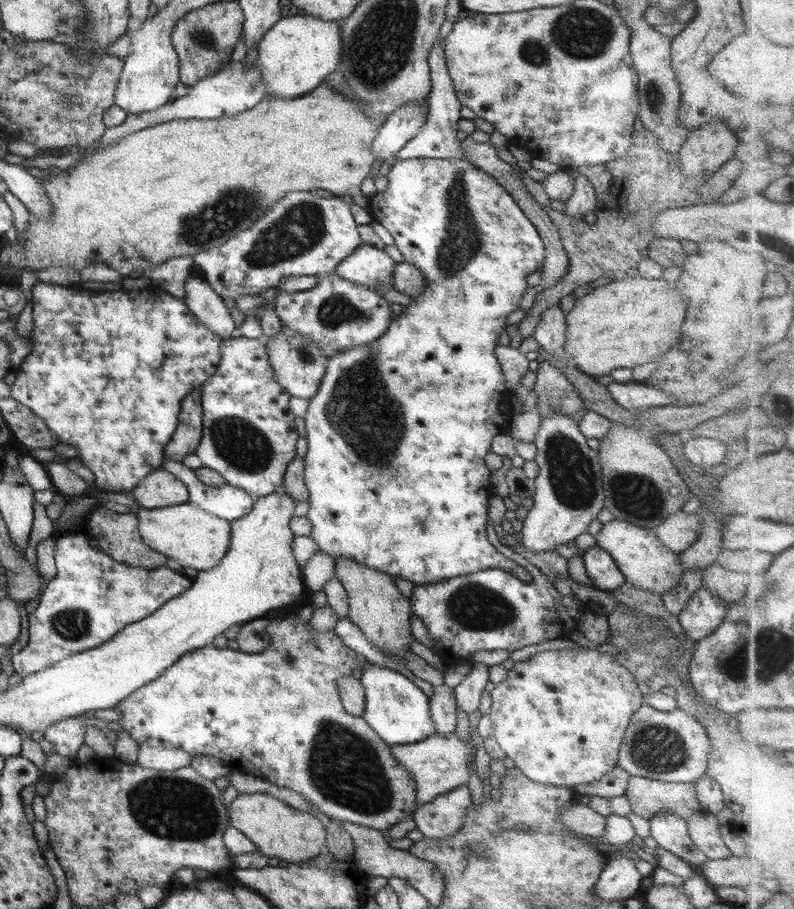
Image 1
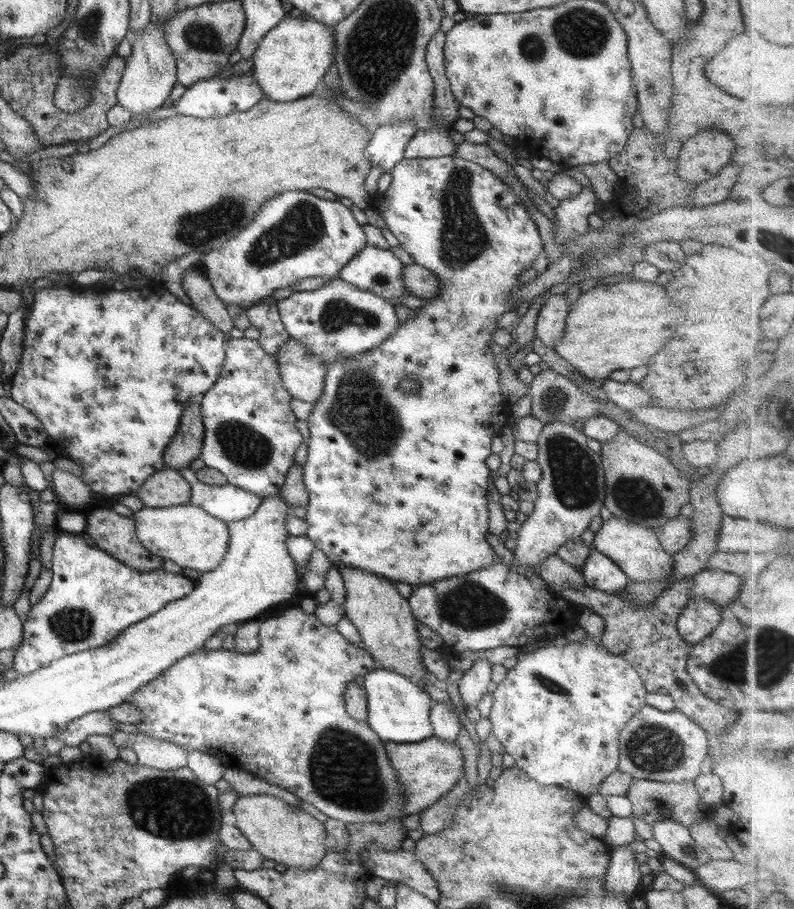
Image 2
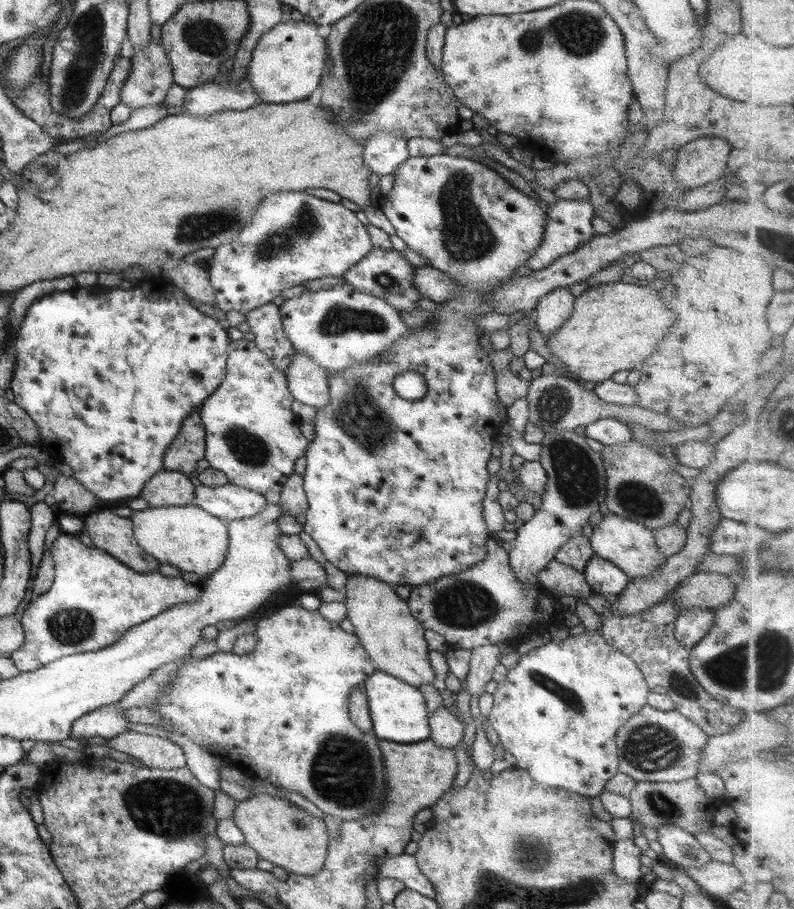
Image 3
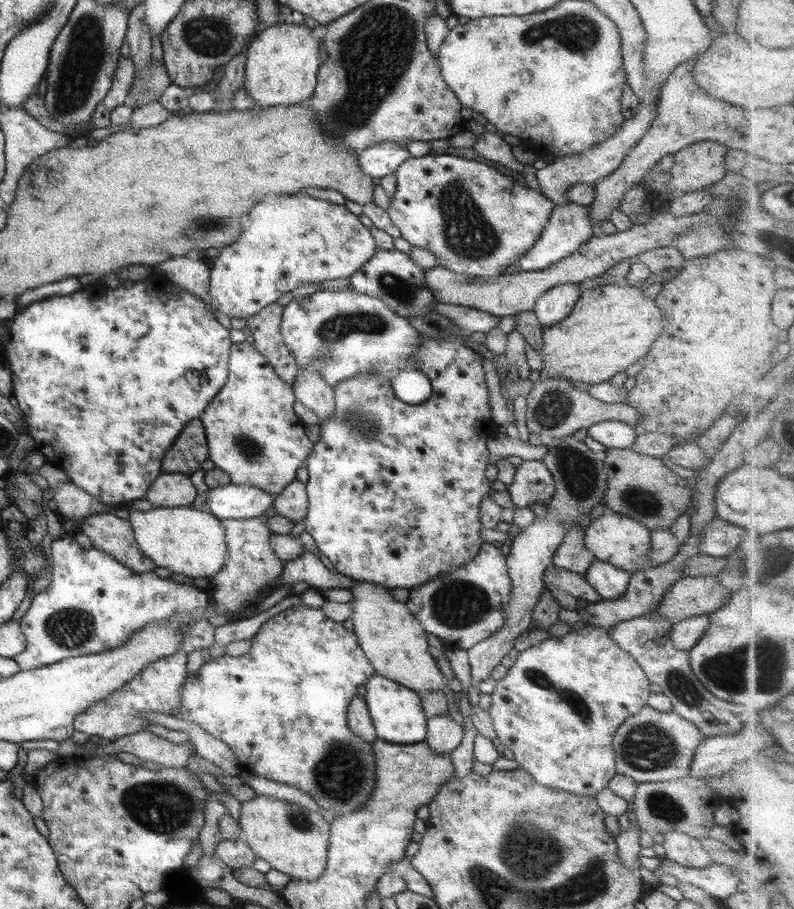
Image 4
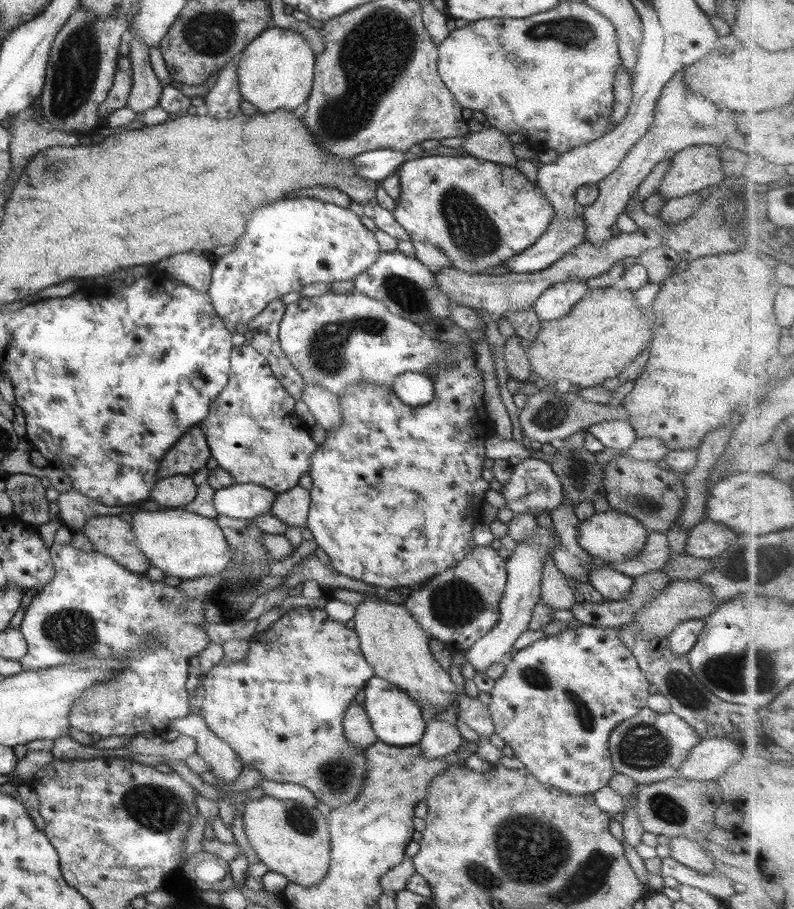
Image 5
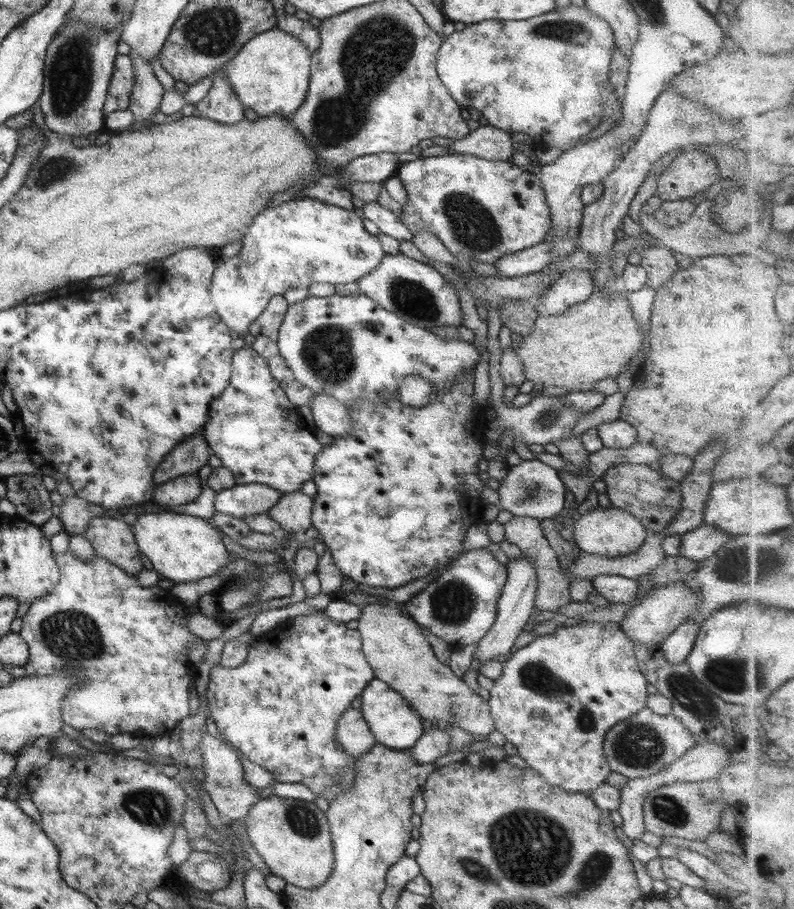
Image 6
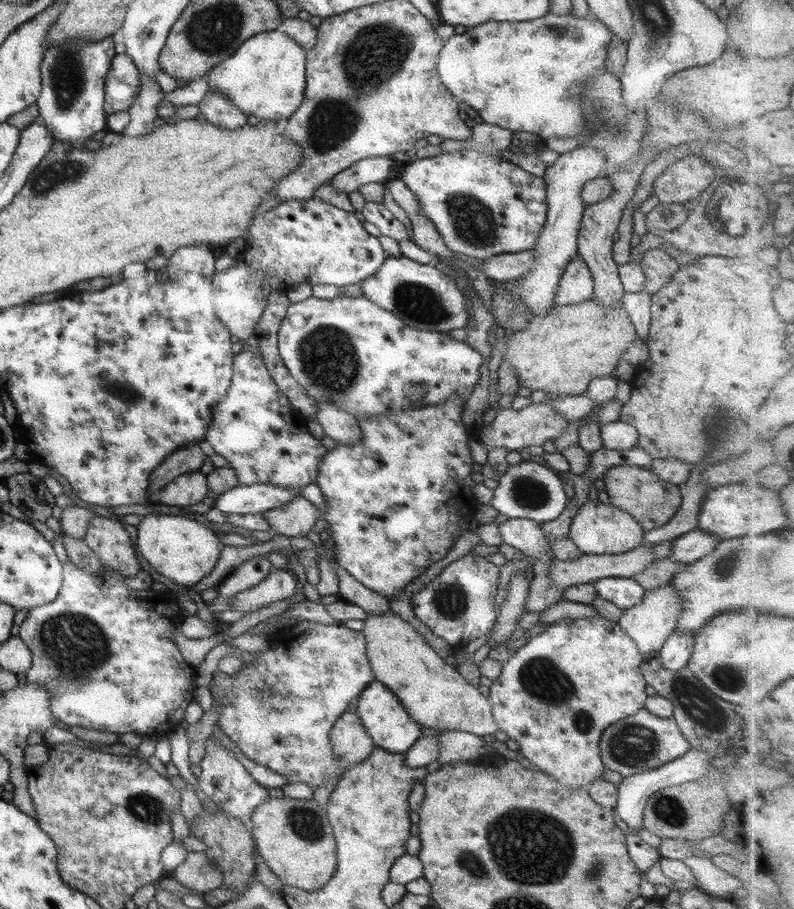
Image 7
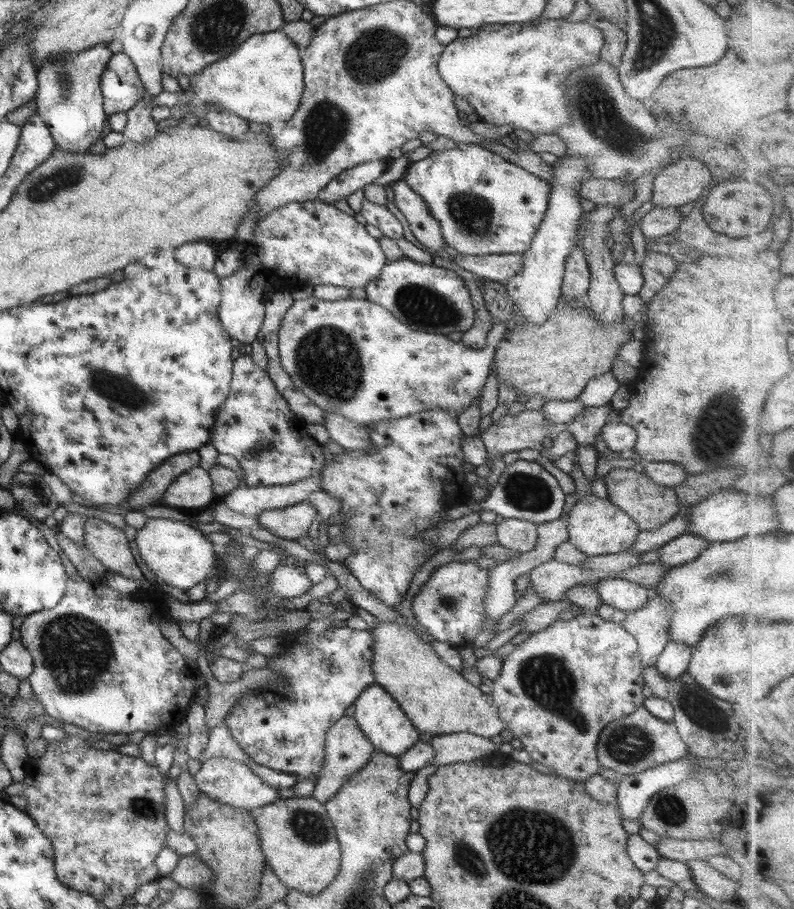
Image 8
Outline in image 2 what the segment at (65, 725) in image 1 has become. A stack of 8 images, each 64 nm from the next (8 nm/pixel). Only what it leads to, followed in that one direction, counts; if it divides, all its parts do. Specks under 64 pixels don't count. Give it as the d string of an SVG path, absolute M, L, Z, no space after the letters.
M99 711L86 714L77 720L72 720L66 728L56 731L56 738L64 743L64 747L78 747L94 734L111 736L120 727L114 719L110 719L108 711Z

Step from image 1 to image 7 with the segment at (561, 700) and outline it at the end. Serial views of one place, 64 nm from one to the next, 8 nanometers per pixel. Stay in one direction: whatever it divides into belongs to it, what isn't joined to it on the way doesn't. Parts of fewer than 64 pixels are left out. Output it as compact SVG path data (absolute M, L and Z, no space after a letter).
M600 616L556 622L551 624L546 631L528 638L522 647L513 651L513 655L508 662L503 663L500 677L496 678L496 681L492 682L492 686L490 686L488 699L492 703L492 717L494 717L494 721L496 721L500 730L504 730L510 740L518 743L522 757L528 759L532 764L536 764L544 774L551 776L568 788L586 788L589 782L603 778L604 771L607 769L603 761L600 760L600 750L598 748L604 729L615 724L618 720L636 714L644 708L645 701L649 698L645 692L647 684L640 671L642 659L643 655L636 643L613 620Z

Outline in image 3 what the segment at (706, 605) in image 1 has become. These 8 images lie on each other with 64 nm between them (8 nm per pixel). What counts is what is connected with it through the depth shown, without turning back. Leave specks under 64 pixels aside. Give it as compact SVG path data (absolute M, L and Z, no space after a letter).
M692 609L677 616L675 635L681 645L691 649L704 638L715 625L715 610Z

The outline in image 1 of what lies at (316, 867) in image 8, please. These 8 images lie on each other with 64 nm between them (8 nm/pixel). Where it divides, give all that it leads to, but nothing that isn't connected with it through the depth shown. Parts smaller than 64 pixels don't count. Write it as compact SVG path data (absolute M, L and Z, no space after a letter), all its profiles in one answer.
M238 793L229 803L230 825L252 840L257 850L268 858L305 866L314 857L327 855L326 826L314 815L295 810L282 800L262 793Z

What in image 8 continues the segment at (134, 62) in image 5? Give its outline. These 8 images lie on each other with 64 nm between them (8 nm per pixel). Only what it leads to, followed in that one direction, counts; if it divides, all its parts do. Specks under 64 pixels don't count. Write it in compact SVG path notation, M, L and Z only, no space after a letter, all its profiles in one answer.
M145 92L145 95L130 109L127 114L127 125L123 130L123 135L134 142L144 142L157 135L159 131L156 121L153 119L153 104L151 100L154 96Z

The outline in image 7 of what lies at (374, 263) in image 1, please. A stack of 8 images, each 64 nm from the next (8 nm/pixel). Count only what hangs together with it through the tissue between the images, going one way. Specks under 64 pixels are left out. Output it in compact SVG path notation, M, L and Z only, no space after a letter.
M388 257L380 270L361 283L364 297L380 308L395 313L403 324L426 332L446 333L467 328L468 311L466 299L452 278L435 268L418 264L410 258Z

